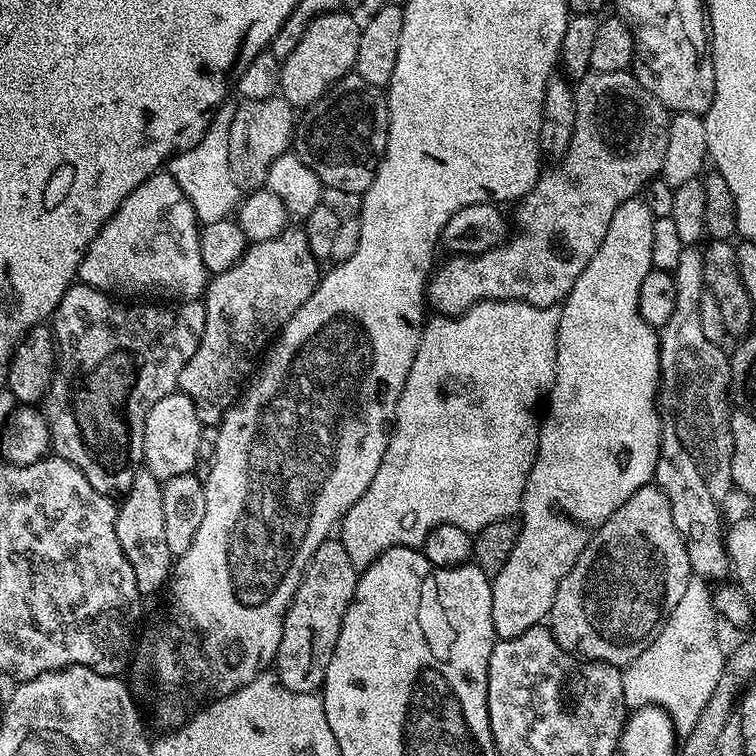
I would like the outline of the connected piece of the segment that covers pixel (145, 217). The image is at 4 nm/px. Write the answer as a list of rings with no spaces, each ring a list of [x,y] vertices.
[[[167,170],[156,172],[146,182],[142,182],[118,206],[116,213],[98,230],[94,242],[86,250],[80,263],[78,273],[79,283],[88,284],[99,292],[120,294],[129,292],[129,297],[140,298],[143,292],[149,292],[149,297],[173,296],[173,301],[183,302],[203,297],[208,286],[210,273],[202,266],[202,250],[198,250],[201,223],[194,214],[194,206],[186,194],[182,194],[182,186],[174,182]]]

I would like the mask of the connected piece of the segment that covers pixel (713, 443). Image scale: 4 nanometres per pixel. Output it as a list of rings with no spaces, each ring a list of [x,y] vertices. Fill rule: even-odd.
[[[686,246],[682,250],[682,258],[678,258],[678,266],[676,267],[674,275],[676,278],[676,289],[678,290],[678,298],[675,299],[674,301],[674,314],[670,314],[670,322],[666,322],[666,326],[659,333],[659,338],[660,338],[660,387],[658,389],[658,396],[659,396],[659,399],[662,401],[663,407],[666,409],[666,412],[667,412],[666,407],[668,407],[668,412],[670,415],[672,415],[672,416],[669,416],[671,423],[675,424],[676,426],[676,433],[678,434],[678,438],[682,442],[682,446],[686,450],[686,454],[690,454],[690,458],[694,458],[694,462],[698,466],[698,470],[702,470],[702,482],[706,482],[706,487],[710,489],[710,494],[712,495],[712,497],[715,498],[716,501],[724,502],[724,499],[726,499],[727,496],[730,494],[733,495],[733,492],[734,492],[734,485],[732,483],[732,475],[730,474],[730,462],[734,458],[734,434],[730,434],[730,389],[732,386],[732,383],[730,382],[730,366],[728,365],[730,356],[727,351],[723,352],[725,349],[721,347],[721,345],[715,344],[714,342],[709,342],[706,339],[706,333],[702,331],[702,321],[700,321],[700,319],[698,318],[698,306],[702,302],[702,298],[704,297],[704,295],[706,295],[706,285],[704,282],[704,253],[703,251],[701,251],[701,249],[696,246]]]

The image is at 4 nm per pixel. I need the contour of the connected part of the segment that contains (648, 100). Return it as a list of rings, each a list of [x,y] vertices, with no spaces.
[[[631,71],[587,72],[575,81],[576,121],[574,138],[564,156],[553,168],[545,167],[532,190],[515,205],[514,231],[497,248],[477,256],[453,255],[444,265],[429,275],[426,300],[433,313],[441,316],[460,316],[483,300],[521,300],[530,306],[554,306],[567,300],[578,274],[590,266],[590,258],[598,254],[610,218],[622,202],[637,199],[652,179],[660,176],[660,167],[666,158],[668,141],[667,108],[638,82]]]

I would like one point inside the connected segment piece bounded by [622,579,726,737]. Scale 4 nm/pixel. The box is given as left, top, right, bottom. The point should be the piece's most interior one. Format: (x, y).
(678, 672)

